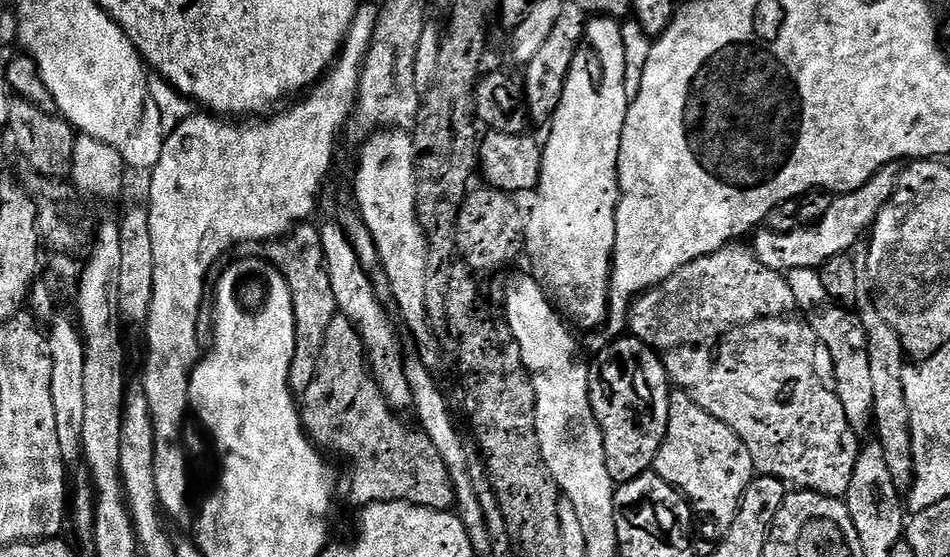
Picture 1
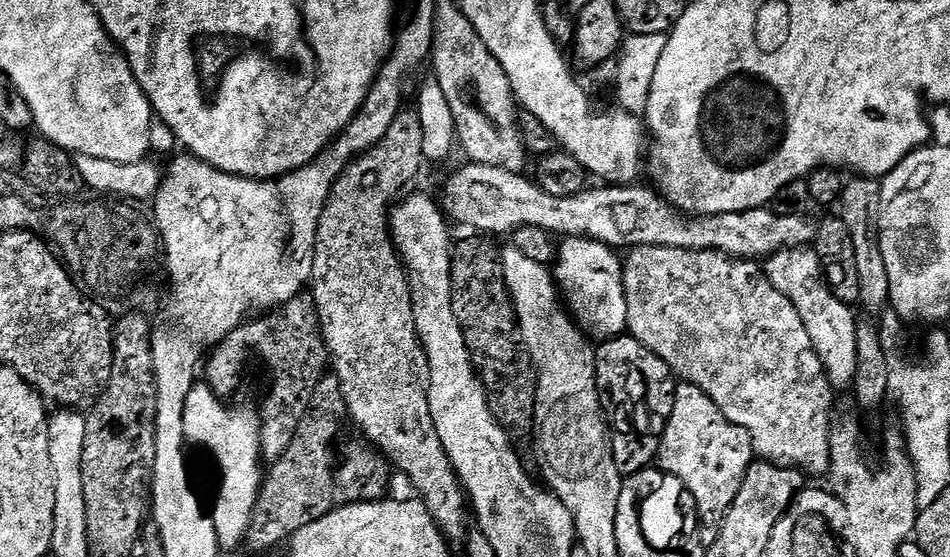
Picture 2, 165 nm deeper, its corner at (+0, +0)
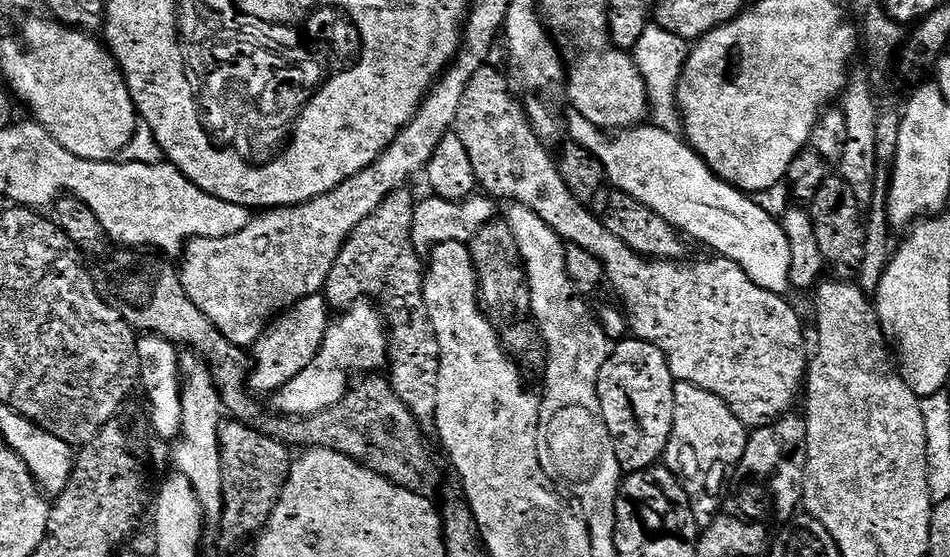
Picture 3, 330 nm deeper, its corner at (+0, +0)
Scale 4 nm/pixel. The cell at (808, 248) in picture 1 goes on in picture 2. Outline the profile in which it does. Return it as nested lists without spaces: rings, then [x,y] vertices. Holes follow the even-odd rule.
[[[465,163],[465,168],[460,168],[448,180],[448,185],[444,188],[444,200],[442,199],[442,208],[445,213],[453,221],[461,220],[468,227],[468,230],[475,229],[480,234],[496,234],[492,232],[508,232],[514,234],[519,228],[537,228],[538,230],[546,230],[551,232],[553,237],[567,238],[570,236],[587,236],[589,240],[597,240],[608,245],[613,250],[631,250],[640,248],[644,244],[646,246],[662,246],[663,248],[681,248],[682,250],[690,250],[691,252],[723,252],[726,256],[735,256],[742,260],[751,260],[753,262],[763,261],[765,258],[772,256],[775,252],[781,252],[784,248],[806,248],[809,247],[816,239],[817,225],[811,224],[808,216],[780,216],[777,212],[773,212],[771,207],[765,206],[755,208],[754,210],[746,210],[738,214],[718,214],[717,216],[694,216],[686,212],[681,212],[679,208],[675,208],[669,200],[664,199],[657,191],[648,188],[640,188],[641,186],[596,186],[600,188],[589,187],[583,192],[579,192],[576,196],[570,198],[554,198],[554,194],[546,194],[546,190],[542,190],[535,179],[529,178],[527,175],[519,172],[511,172],[510,170],[502,170],[498,166],[486,166],[485,164]]]

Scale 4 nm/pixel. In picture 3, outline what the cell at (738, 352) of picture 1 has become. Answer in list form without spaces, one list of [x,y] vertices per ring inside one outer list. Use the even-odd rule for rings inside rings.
[[[482,67],[470,78],[462,100],[458,102],[454,125],[454,135],[462,142],[470,158],[470,166],[474,166],[477,185],[497,201],[508,200],[534,210],[534,214],[538,214],[538,218],[542,218],[542,222],[546,222],[546,226],[550,226],[550,230],[554,230],[561,240],[582,246],[582,250],[598,258],[607,283],[612,283],[613,290],[624,303],[622,308],[631,335],[662,350],[673,381],[693,384],[702,390],[710,390],[710,394],[718,394],[718,398],[730,406],[730,410],[749,430],[771,424],[779,416],[791,413],[796,395],[799,392],[801,395],[810,356],[807,351],[804,353],[804,328],[800,325],[800,316],[784,301],[785,297],[778,292],[762,290],[762,286],[750,282],[740,267],[729,260],[711,258],[700,260],[697,264],[649,260],[630,250],[626,242],[614,238],[614,234],[606,230],[603,219],[598,218],[597,213],[595,216],[587,212],[585,201],[579,200],[568,189],[566,182],[562,182],[555,159],[551,155],[548,157],[544,149],[547,147],[533,131],[521,101],[512,97],[509,77],[492,67]]]

